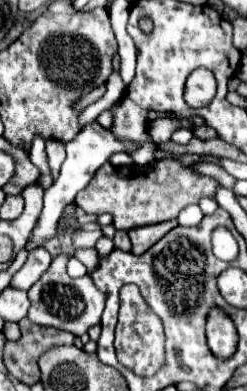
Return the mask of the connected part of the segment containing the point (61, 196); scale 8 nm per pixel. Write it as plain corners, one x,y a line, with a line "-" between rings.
92,122
92,124
86,124
82,128
82,132
70,142
66,144
66,160
60,168
60,176
54,180
54,184
44,192
44,208
40,212
40,218
38,218
38,224
36,228
32,230
32,236
26,244
26,250
34,250
34,248
40,248
44,246
46,240
54,238
58,234
58,222
60,222
60,216
62,216
62,210
66,204
74,202
74,196
78,194
78,190
82,190
94,176
94,172
104,164
108,162
108,158
116,152
126,152
126,154
132,154
134,150
138,150
140,144
138,142
132,142
132,140
118,140
112,132
108,132
106,128
102,128
98,122

